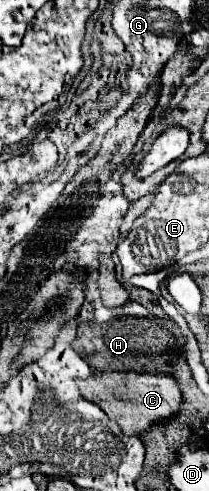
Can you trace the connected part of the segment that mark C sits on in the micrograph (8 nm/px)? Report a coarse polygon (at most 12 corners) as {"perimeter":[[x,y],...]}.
{"perimeter":[[93,372],[77,380],[123,434],[179,410],[171,376]]}

